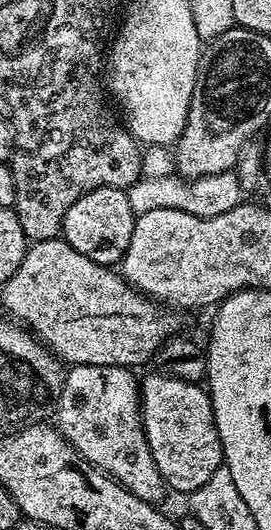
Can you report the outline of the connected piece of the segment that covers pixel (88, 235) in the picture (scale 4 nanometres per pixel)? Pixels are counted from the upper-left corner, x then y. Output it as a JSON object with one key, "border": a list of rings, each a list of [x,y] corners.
{"border":[[[97,188],[84,194],[64,214],[60,233],[61,239],[67,240],[80,254],[92,258],[92,262],[114,266],[121,262],[128,246],[132,242],[132,230],[136,213],[130,205],[130,197],[120,188]]]}

